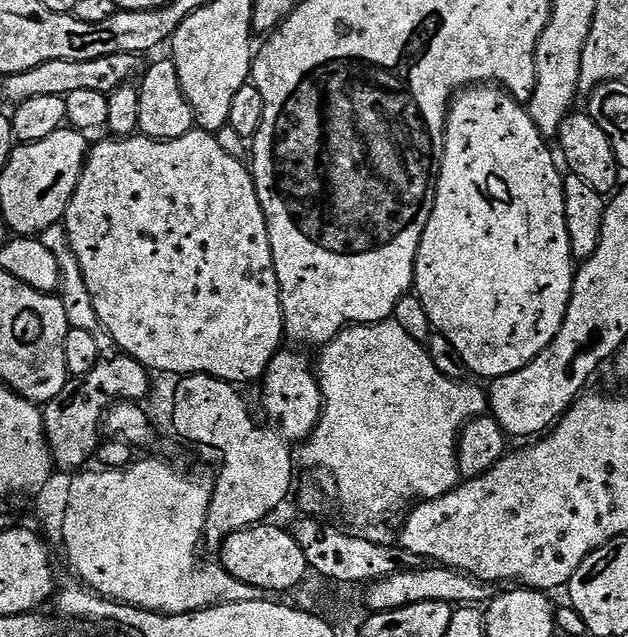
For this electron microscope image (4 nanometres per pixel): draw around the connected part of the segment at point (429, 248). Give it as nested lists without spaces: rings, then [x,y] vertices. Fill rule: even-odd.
[[[470,86],[458,91],[450,103],[449,116],[445,119],[445,157],[441,160],[441,173],[437,175],[437,197],[433,203],[431,218],[423,230],[423,238],[419,242],[413,282],[415,295],[423,302],[434,329],[451,338],[451,343],[455,345],[455,350],[459,350],[466,369],[472,375],[474,372],[477,376],[486,376],[486,381],[489,382],[507,374],[515,374],[515,370],[523,370],[523,366],[532,362],[553,341],[555,334],[559,334],[559,326],[563,326],[563,318],[567,314],[573,289],[575,261],[571,238],[567,234],[563,172],[559,167],[558,157],[555,152],[553,157],[549,144],[550,141],[539,130],[539,126],[535,126],[535,122],[529,117],[528,107],[500,86]]]

